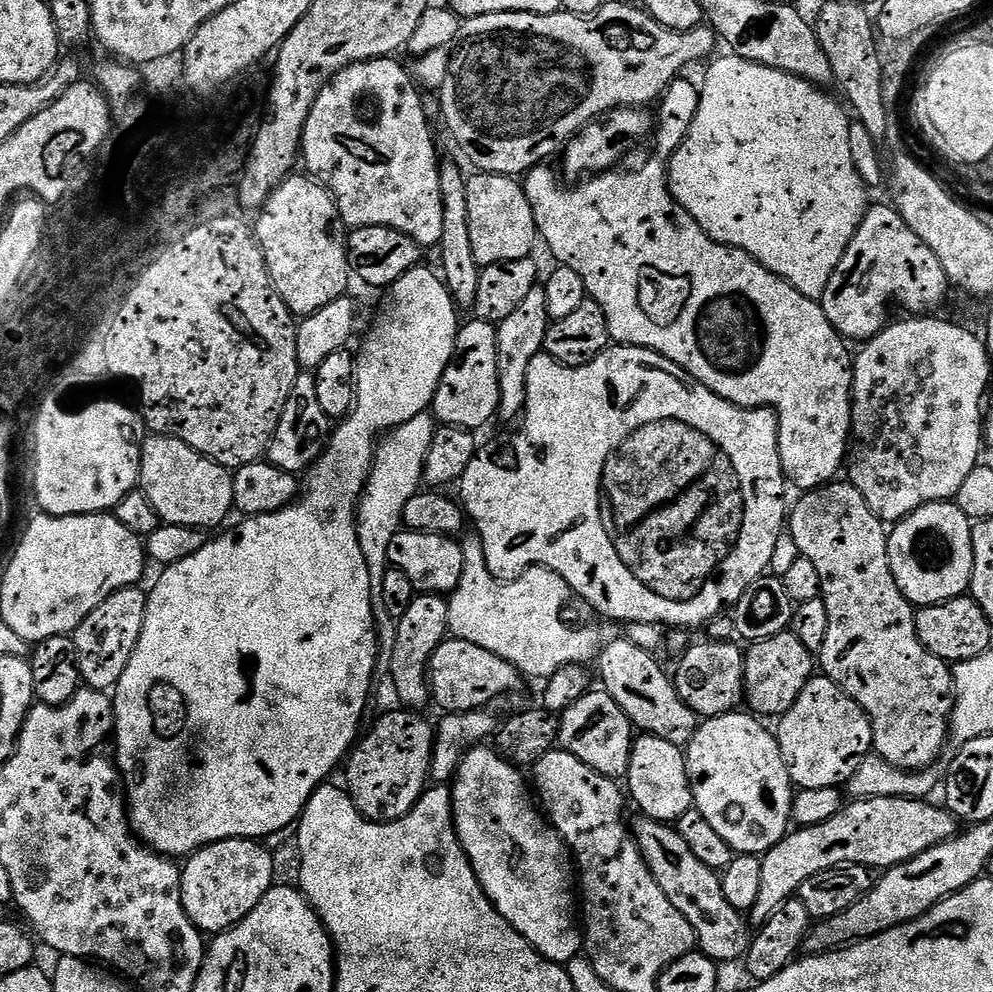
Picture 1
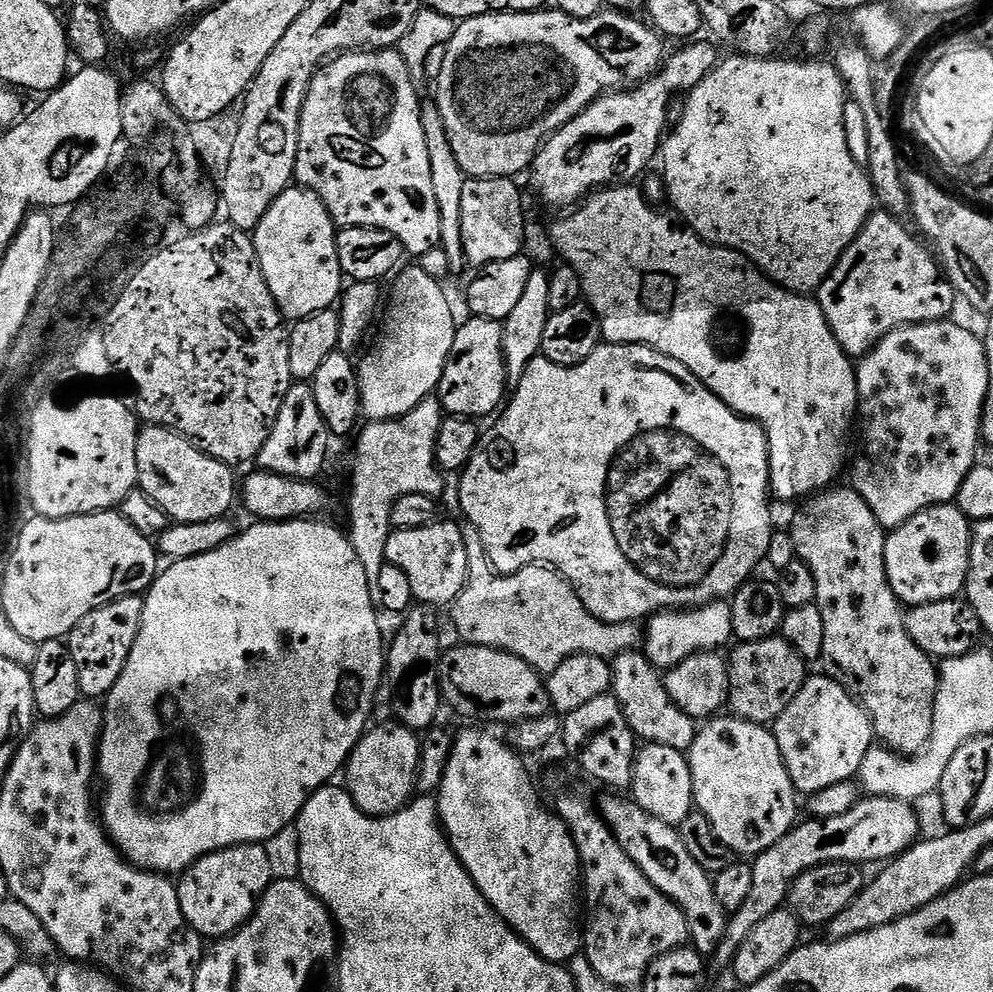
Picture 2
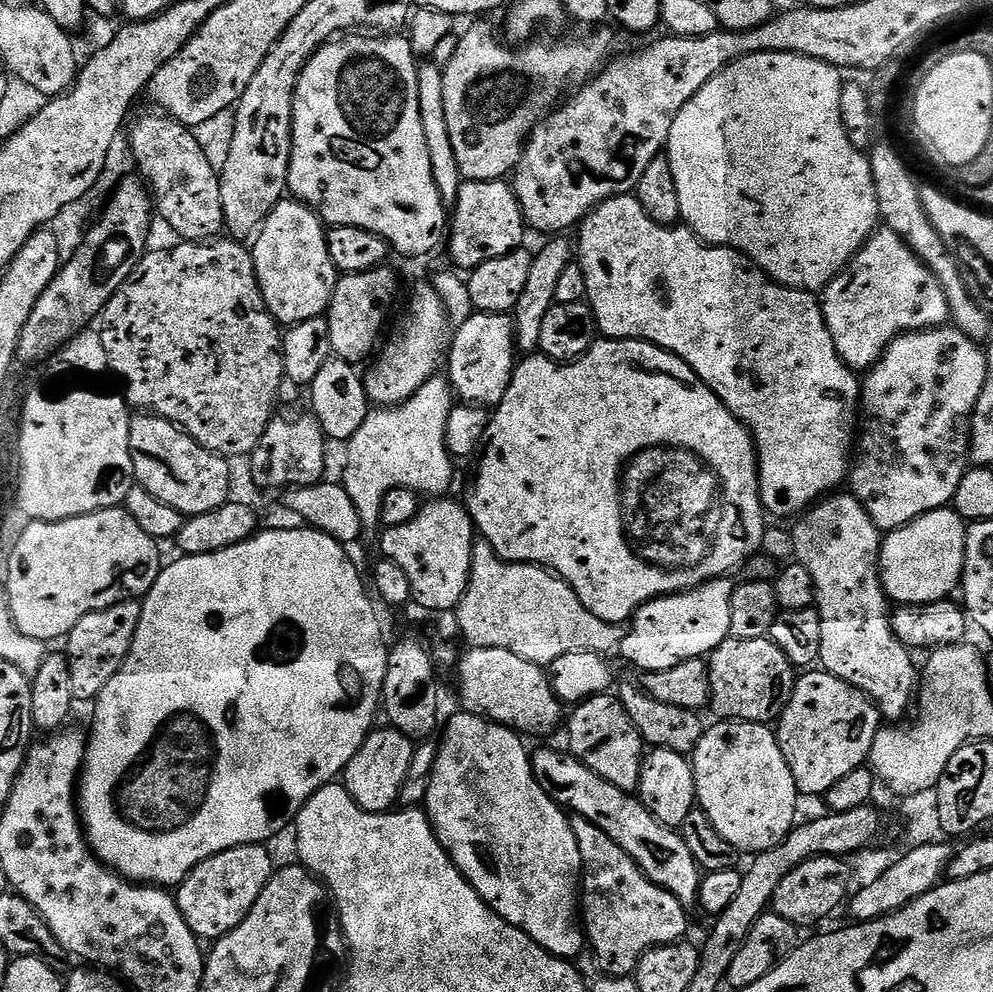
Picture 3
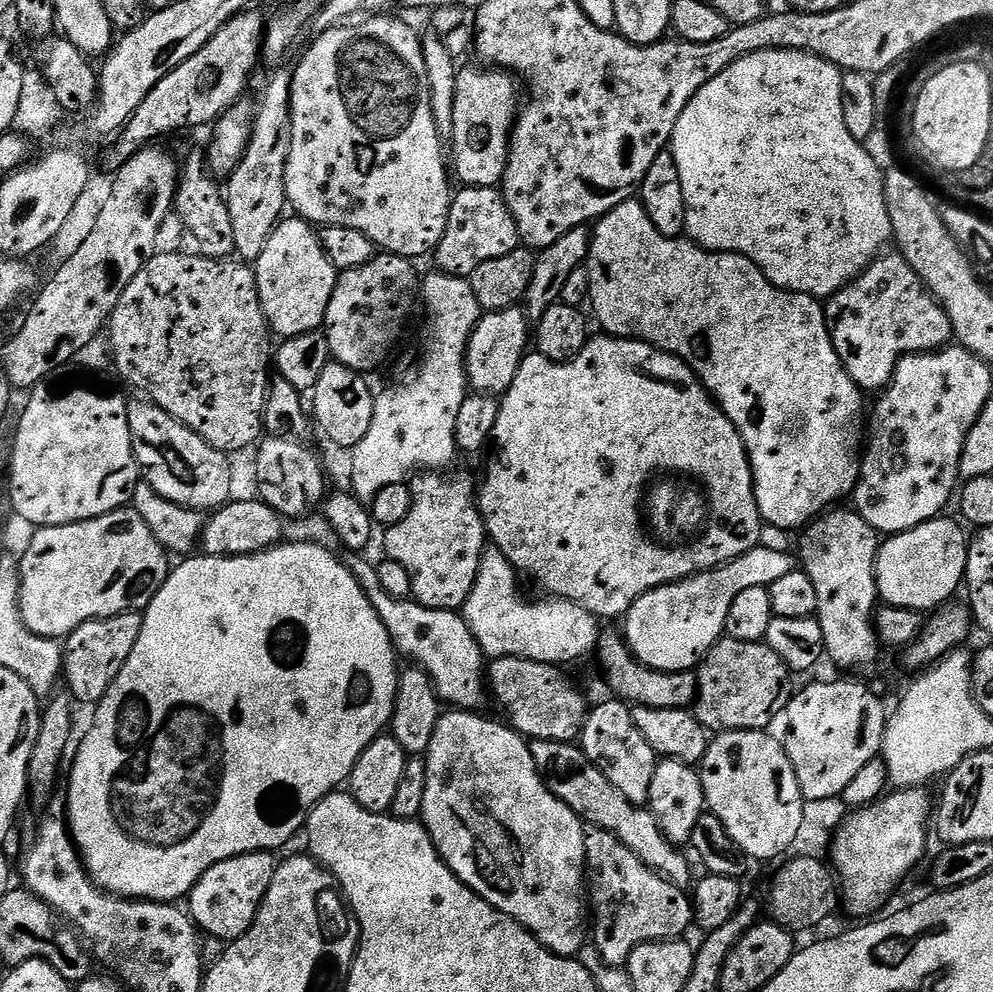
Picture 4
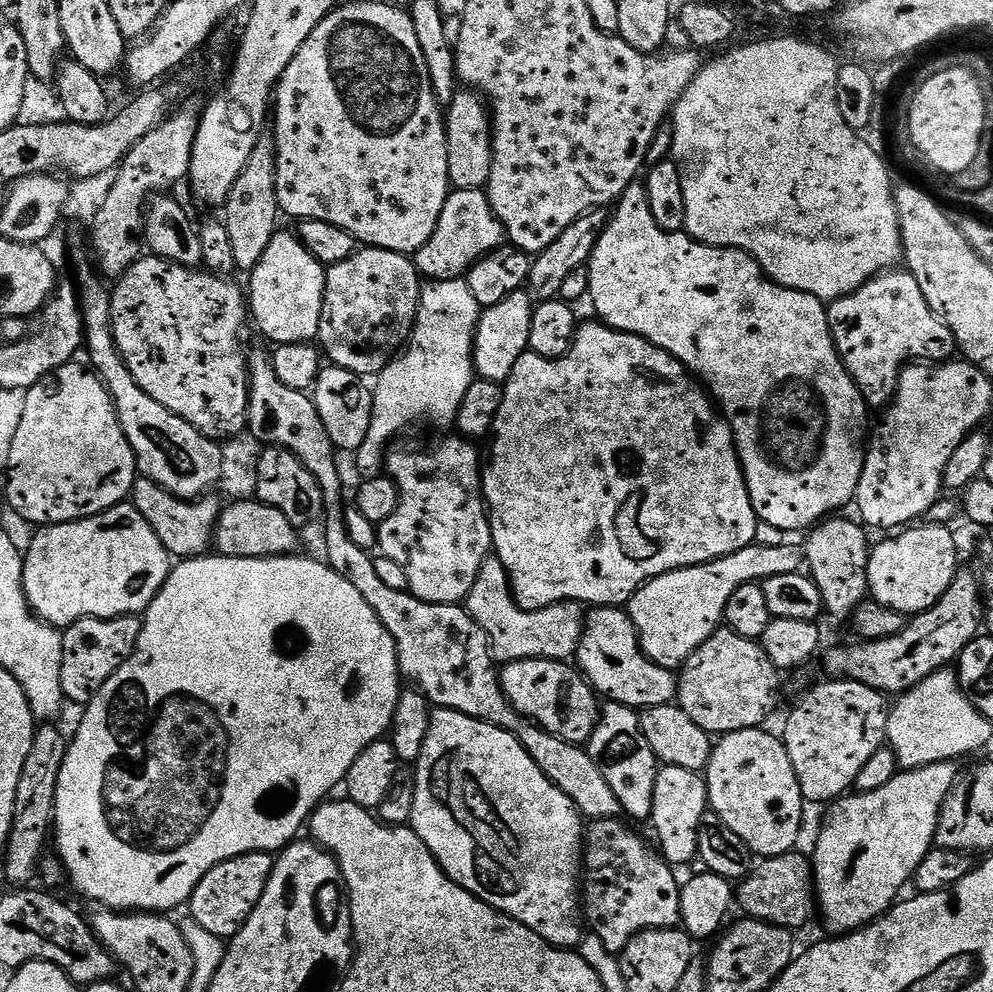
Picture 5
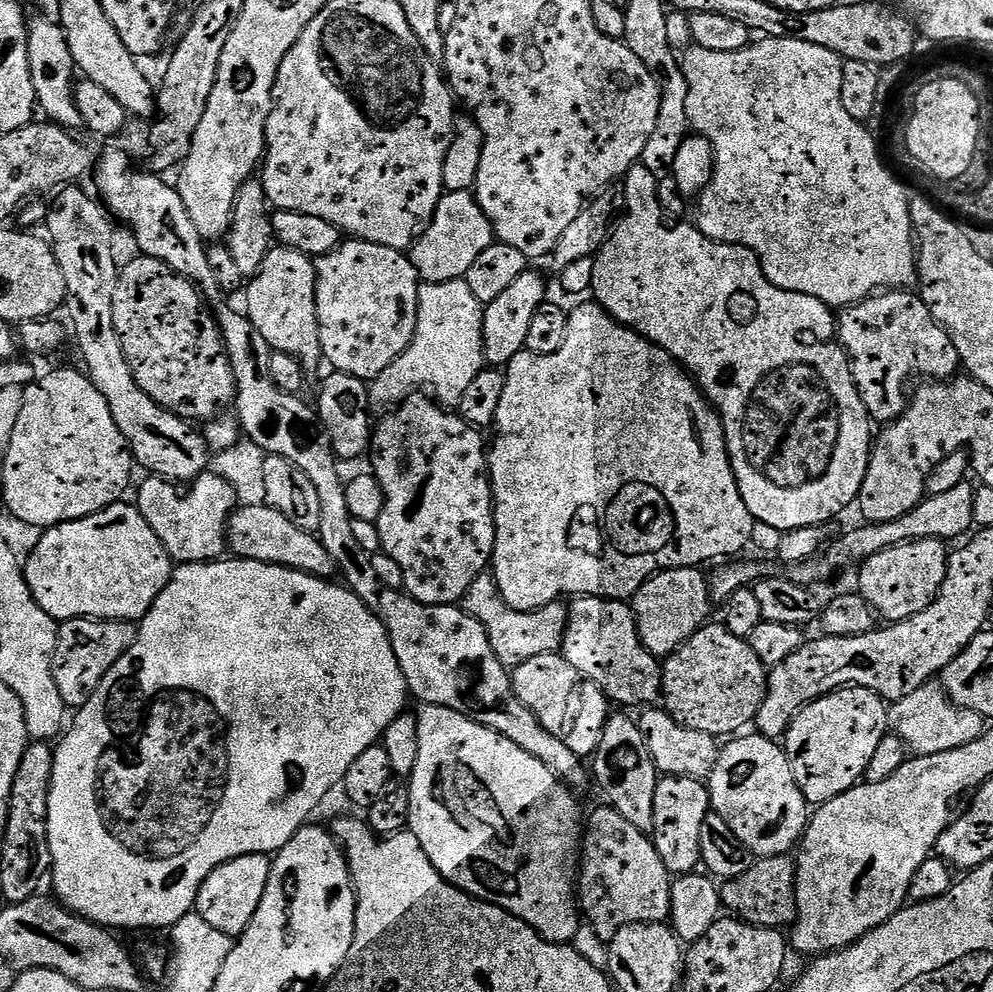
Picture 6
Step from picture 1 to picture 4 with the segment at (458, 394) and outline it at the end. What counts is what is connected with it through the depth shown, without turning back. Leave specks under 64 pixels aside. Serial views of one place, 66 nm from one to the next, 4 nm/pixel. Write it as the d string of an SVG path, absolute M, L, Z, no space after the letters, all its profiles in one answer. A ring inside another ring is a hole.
M513 306L497 312L484 312L468 339L468 349L464 354L464 373L468 375L469 385L475 391L489 396L503 396L506 390L510 390L514 374L518 374L518 366L526 355L524 347L527 344L529 347L530 321L523 307Z

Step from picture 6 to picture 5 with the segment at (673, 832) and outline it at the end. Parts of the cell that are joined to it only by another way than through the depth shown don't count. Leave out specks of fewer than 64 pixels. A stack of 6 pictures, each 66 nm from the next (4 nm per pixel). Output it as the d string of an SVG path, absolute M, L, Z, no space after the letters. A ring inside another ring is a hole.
M664 766L656 773L654 806L650 825L660 843L658 852L669 865L688 864L700 851L700 825L709 811L708 782L699 772L682 770L682 766Z

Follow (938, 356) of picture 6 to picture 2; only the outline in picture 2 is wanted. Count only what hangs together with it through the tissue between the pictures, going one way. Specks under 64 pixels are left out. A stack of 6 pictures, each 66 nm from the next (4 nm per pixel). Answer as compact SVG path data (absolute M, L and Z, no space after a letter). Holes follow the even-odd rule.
M883 210L873 211L870 219L866 222L866 226L862 226L862 230L858 234L858 238L854 238L854 242L844 251L842 258L834 266L834 270L821 282L818 289L818 303L822 314L826 318L826 322L830 326L830 330L834 334L834 338L838 338L838 346L842 346L842 350L847 356L853 358L863 358L875 348L877 342L882 338L886 338L886 334L890 334L894 330L903 328L906 324L928 324L931 320L946 320L953 314L952 307L958 304L956 289L948 283L947 276L944 275L941 265L938 263L937 257L926 247L925 241L911 227L910 229L904 225L905 221L899 216L894 216L890 212Z

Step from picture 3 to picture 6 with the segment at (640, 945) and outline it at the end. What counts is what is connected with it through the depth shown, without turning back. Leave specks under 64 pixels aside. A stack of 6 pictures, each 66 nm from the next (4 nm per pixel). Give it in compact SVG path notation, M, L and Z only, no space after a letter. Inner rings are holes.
M603 806L604 808L596 808L592 813L587 813L586 823L582 828L582 859L578 869L578 903L583 919L594 930L598 930L598 938L611 942L620 928L625 928L631 924L662 924L665 923L672 915L672 881L673 873L666 870L666 866L662 862L662 858L658 854L653 837L647 832L638 830L638 826L634 826L634 822L626 822L626 818L622 814L618 814L618 810L614 810L611 806Z

